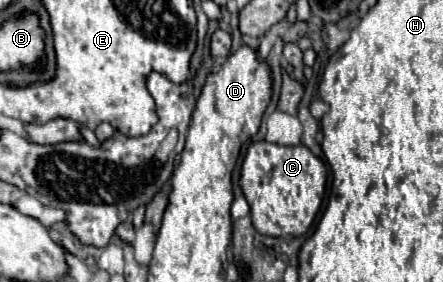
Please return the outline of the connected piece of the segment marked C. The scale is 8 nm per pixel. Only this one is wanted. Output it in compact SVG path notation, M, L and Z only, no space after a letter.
M266 140L248 146L242 176L242 192L250 204L252 226L266 236L302 236L322 204L326 188L326 166L306 146L280 146Z

